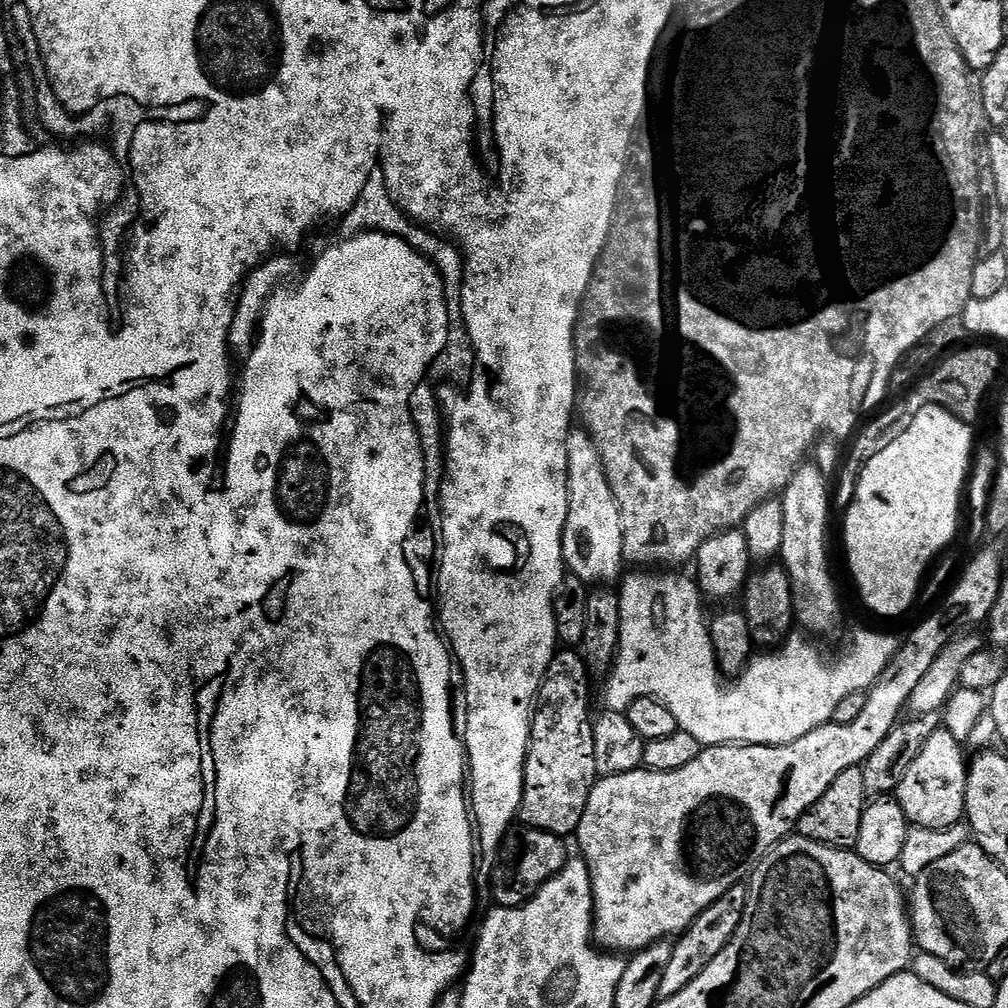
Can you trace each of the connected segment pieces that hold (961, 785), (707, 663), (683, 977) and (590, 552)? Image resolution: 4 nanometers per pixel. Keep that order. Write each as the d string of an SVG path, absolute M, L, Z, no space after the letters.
M941 726L937 732L930 734L918 758L910 762L910 770L906 770L894 793L894 799L902 806L902 814L906 814L909 825L918 828L949 828L965 819L968 764L960 748L963 748L961 741Z
M636 570L633 576L625 575L622 583L619 585L620 605L622 606L622 618L620 619L620 648L616 651L616 659L607 673L608 685L604 688L604 705L603 707L609 712L627 713L630 702L634 702L638 698L654 698L658 702L662 702L662 706L666 706L666 710L670 710L670 714L674 714L677 729L686 734L690 734L694 738L698 738L698 742L702 746L715 746L717 744L769 744L769 746L782 746L794 742L798 738L802 738L806 734L810 734L810 730L821 728L823 724L831 721L834 714L834 706L838 706L838 702L842 702L842 698L847 698L849 694L855 692L867 692L880 675L886 670L888 663L892 661L892 657L896 654L898 640L892 636L883 636L880 632L860 632L848 644L848 652L844 652L837 658L836 664L827 664L824 656L811 644L803 635L789 635L782 644L775 650L765 651L765 656L759 654L753 655L743 668L743 671L735 677L728 685L720 684L722 681L722 673L716 664L716 656L714 646L711 642L711 634L709 632L709 621L704 618L704 608L700 605L702 601L702 593L695 581L684 576L675 576L672 570L656 570L651 576L651 571Z
M743 883L735 884L733 888L726 890L726 894L722 894L722 898L718 898L718 902L702 910L702 914L698 914L698 918L689 926L687 932L680 933L673 943L666 974L662 974L662 986L658 986L660 1000L669 1000L674 994L686 990L686 986L694 982L694 978L698 978L698 974L702 974L702 970L706 970L706 966L710 966L710 962L718 958L718 954L722 954L722 950L738 930L738 922L742 922L747 901L747 887Z
M569 431L566 442L568 513L562 534L562 554L567 571L571 575L577 576L579 580L583 580L589 586L608 586L621 579L620 567L625 567L626 564L624 527L620 521L620 503L614 498L612 487L608 485L595 441L587 431L576 431Z

